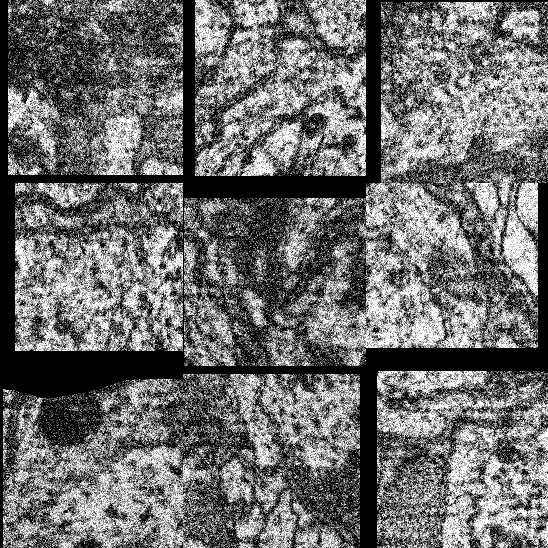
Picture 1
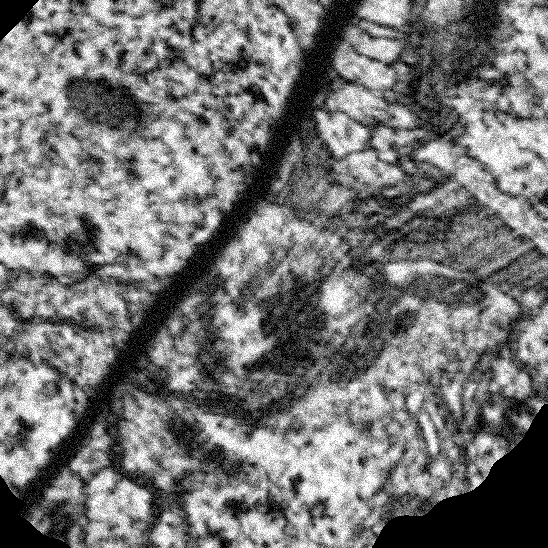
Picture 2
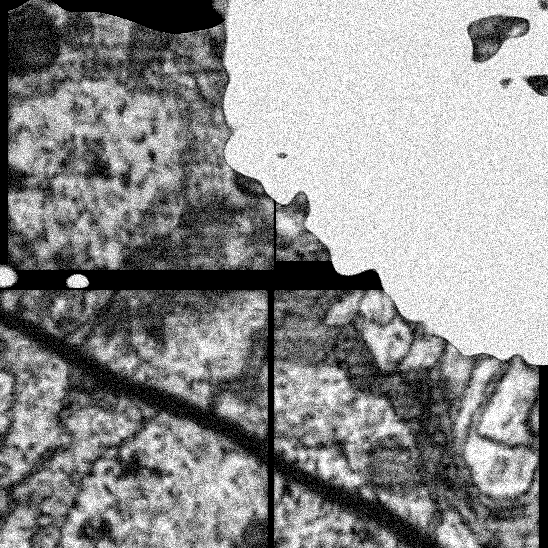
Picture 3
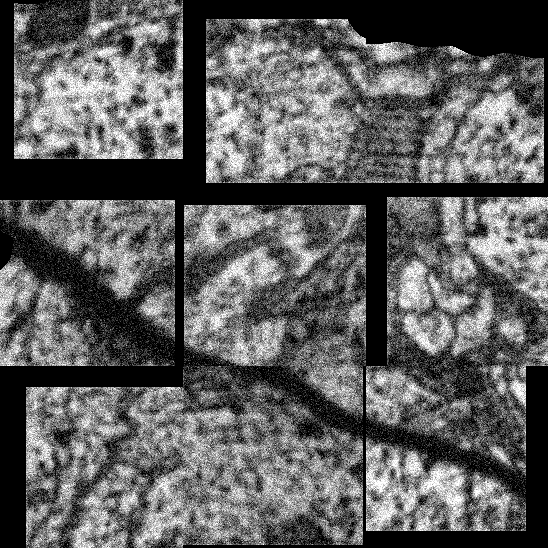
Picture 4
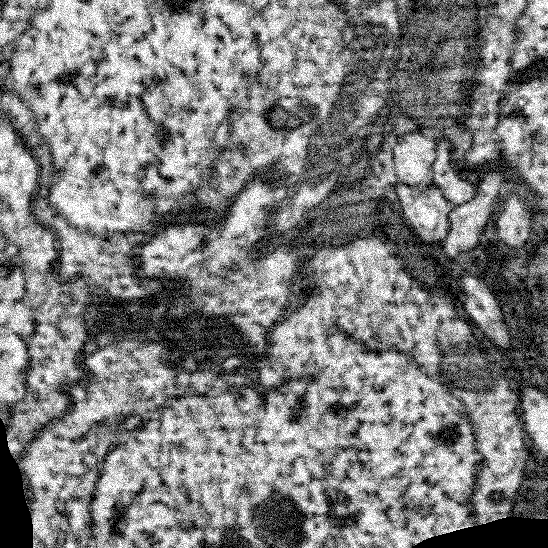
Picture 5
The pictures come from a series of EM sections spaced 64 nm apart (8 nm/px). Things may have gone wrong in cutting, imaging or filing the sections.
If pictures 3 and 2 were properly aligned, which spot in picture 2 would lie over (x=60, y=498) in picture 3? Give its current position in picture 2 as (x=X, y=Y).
(x=39, y=285)

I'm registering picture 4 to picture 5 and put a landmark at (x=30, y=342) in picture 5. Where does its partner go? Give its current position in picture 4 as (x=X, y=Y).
(x=65, y=407)

